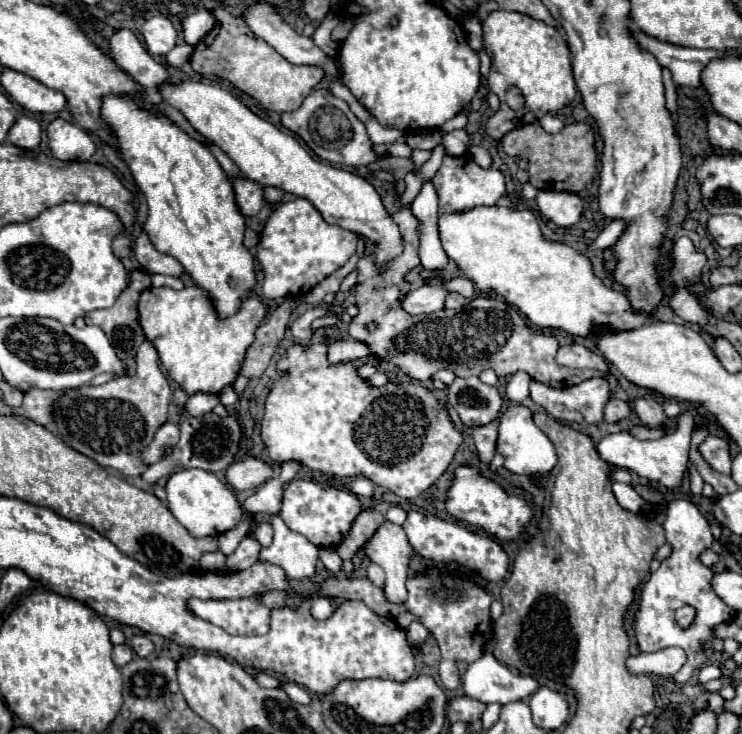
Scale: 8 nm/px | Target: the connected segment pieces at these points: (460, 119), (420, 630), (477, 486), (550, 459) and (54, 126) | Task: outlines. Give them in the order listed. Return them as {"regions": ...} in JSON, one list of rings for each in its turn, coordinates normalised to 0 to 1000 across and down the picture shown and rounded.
{"regions":[[[[629,154],[613,157],[611,162],[605,162],[605,165],[594,173],[594,184],[602,184],[602,181],[608,181],[608,178],[613,178],[613,176],[627,176],[627,173],[629,173]]],[[[554,849],[554,851],[549,854],[549,873],[551,873],[554,881],[565,879],[567,873],[573,873],[575,865],[578,865],[578,860],[575,860],[575,854],[570,854],[567,849]]],[[[619,636],[613,642],[613,655],[602,672],[602,696],[640,718],[662,726],[670,734],[694,734],[702,729],[708,713],[716,707],[718,696],[710,691],[702,674],[683,674],[667,655],[648,647],[646,639]]],[[[689,552],[683,554],[683,560],[675,565],[675,576],[673,576],[673,598],[670,598],[670,617],[681,623],[678,636],[686,644],[697,644],[697,647],[737,647],[748,631],[751,631],[751,620],[748,620],[748,609],[740,601],[740,595],[718,576],[716,571],[716,560],[708,552]]],[[[77,159],[63,173],[69,208],[85,219],[117,219],[128,208],[125,189],[104,170]]]]}

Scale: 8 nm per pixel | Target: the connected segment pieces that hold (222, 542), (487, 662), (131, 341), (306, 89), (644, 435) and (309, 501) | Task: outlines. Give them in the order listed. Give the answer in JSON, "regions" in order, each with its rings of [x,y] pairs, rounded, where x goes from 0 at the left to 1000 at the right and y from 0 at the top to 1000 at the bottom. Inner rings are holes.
{"regions":[[[[327,710],[317,723],[306,723],[306,726],[298,726],[295,729],[295,751],[301,753],[301,756],[311,756],[314,751],[317,751],[317,745],[327,737],[327,732],[336,726],[336,713],[333,710]]],[[[662,890],[635,903],[627,914],[624,941],[627,947],[651,958],[689,958],[713,952],[729,933],[718,922],[694,920],[681,911]]],[[[179,369],[171,394],[160,402],[152,418],[115,429],[117,443],[131,443],[142,451],[163,489],[179,489],[185,473],[195,465],[187,443],[185,407],[198,391],[204,391],[204,375],[198,369]]],[[[290,10],[287,20],[292,26],[290,40],[263,61],[263,69],[257,75],[257,91],[268,102],[292,102],[298,108],[306,108],[319,121],[349,138],[357,149],[373,154],[403,149],[408,135],[438,105],[438,97],[433,91],[389,86],[354,53],[344,50],[325,23],[311,20],[301,10]]],[[[856,579],[848,584],[848,590],[853,595],[861,595],[861,598],[888,598],[896,593],[894,584],[877,584],[877,582],[867,582],[867,579]]],[[[395,653],[381,666],[381,688],[376,702],[392,723],[414,732],[422,743],[451,748],[468,732],[468,723],[473,721],[473,713],[478,710],[484,696],[489,696],[489,685],[476,672],[454,663],[435,663],[425,655]]]]}

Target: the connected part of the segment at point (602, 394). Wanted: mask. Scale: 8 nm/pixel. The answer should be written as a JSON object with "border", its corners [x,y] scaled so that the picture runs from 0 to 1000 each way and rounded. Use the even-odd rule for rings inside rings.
{"border":[[[799,514],[761,530],[745,530],[726,519],[716,519],[718,549],[732,554],[751,574],[780,576],[783,568],[788,576],[807,576],[821,538],[821,522],[813,514]]]}

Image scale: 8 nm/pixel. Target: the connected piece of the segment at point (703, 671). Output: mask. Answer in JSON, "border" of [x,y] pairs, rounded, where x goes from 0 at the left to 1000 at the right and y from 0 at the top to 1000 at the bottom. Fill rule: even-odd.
{"border":[[[950,906],[950,909],[942,911],[939,928],[947,933],[947,931],[953,931],[953,928],[958,928],[958,925],[966,925],[966,922],[972,922],[972,911],[969,911],[966,906]]]}

